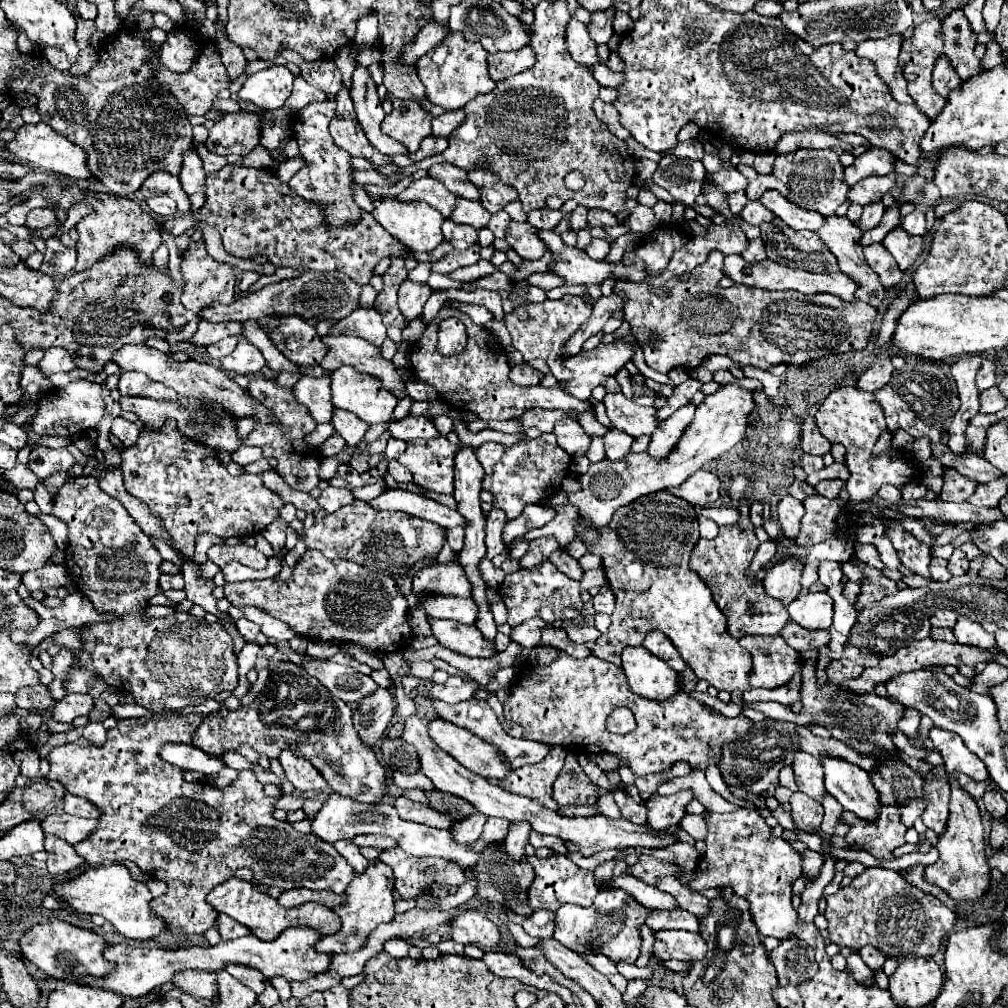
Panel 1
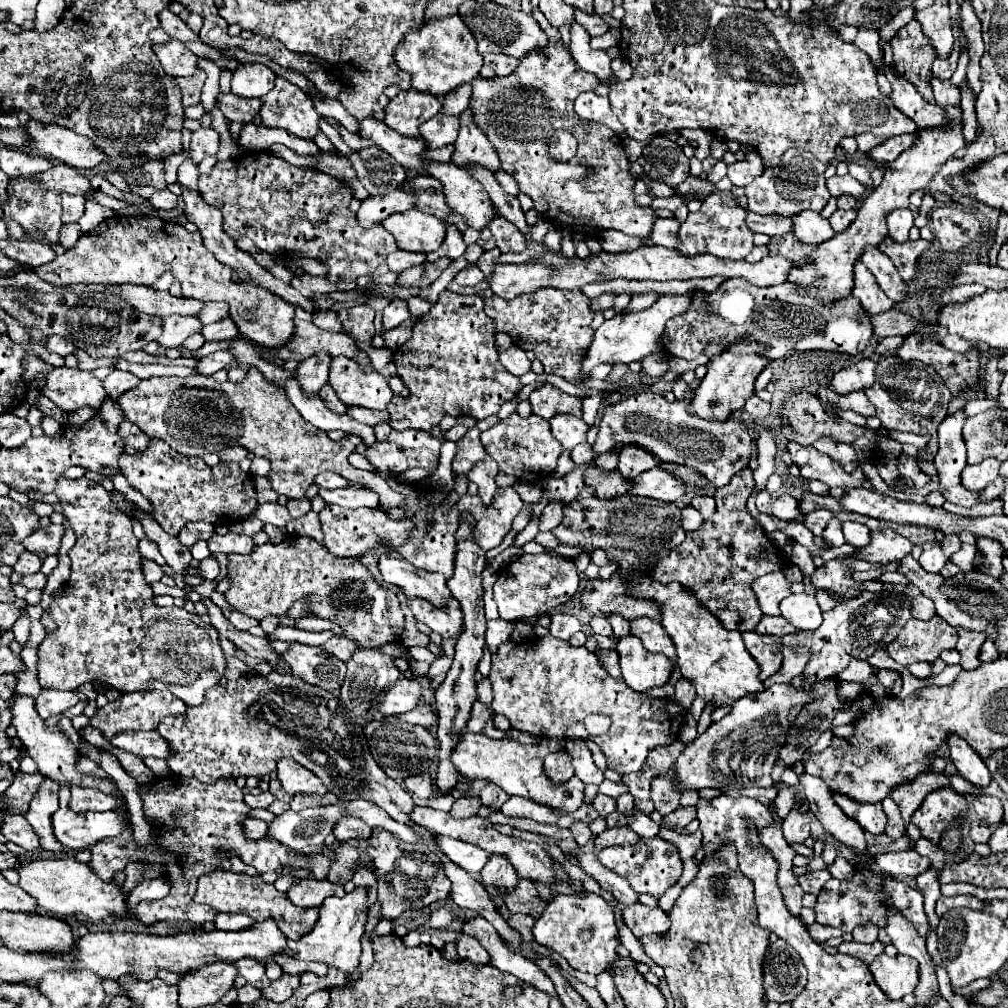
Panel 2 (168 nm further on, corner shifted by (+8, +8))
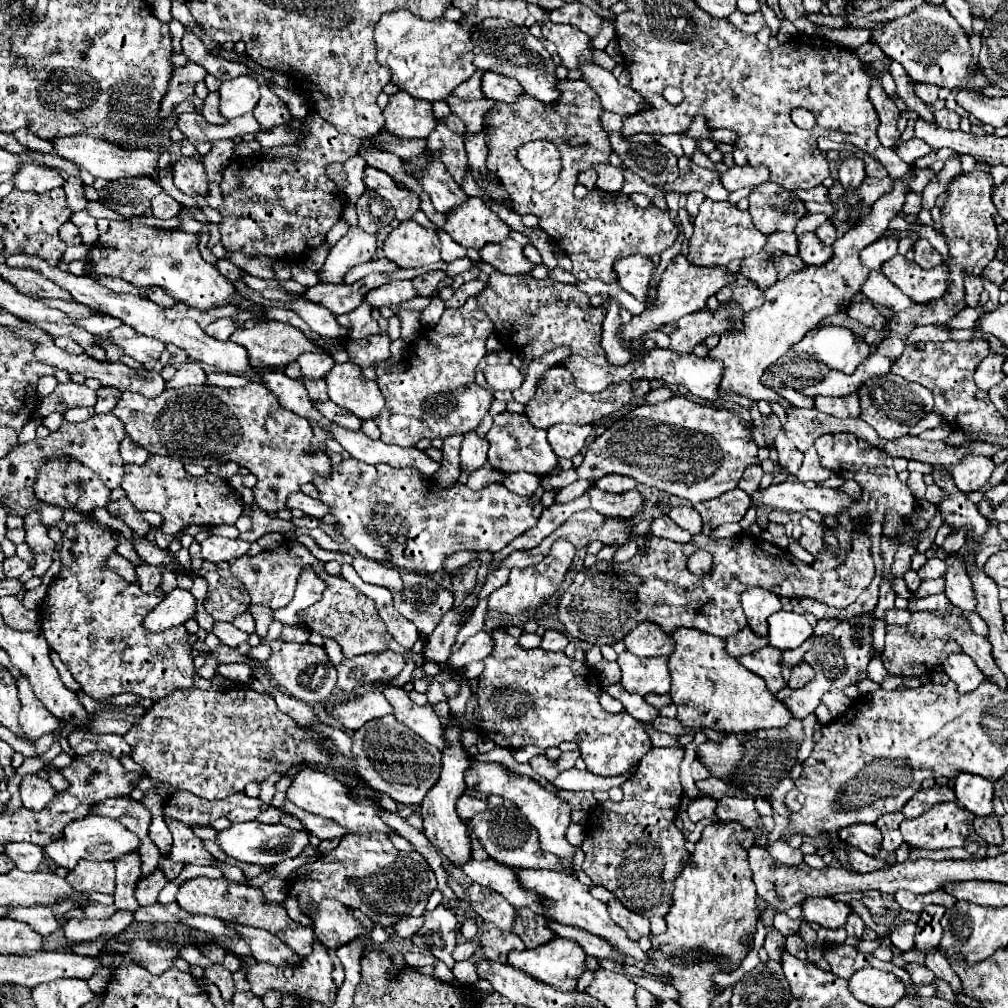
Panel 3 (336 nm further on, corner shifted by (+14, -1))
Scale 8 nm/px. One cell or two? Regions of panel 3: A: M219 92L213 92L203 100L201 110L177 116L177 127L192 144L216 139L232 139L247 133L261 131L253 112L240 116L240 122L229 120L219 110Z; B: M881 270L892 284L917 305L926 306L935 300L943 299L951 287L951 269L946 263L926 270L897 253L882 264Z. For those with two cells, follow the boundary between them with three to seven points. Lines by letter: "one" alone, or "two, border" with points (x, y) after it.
A: two, border (200, 110), (201, 115), (210, 123), (221, 124), (227, 122)
B: one

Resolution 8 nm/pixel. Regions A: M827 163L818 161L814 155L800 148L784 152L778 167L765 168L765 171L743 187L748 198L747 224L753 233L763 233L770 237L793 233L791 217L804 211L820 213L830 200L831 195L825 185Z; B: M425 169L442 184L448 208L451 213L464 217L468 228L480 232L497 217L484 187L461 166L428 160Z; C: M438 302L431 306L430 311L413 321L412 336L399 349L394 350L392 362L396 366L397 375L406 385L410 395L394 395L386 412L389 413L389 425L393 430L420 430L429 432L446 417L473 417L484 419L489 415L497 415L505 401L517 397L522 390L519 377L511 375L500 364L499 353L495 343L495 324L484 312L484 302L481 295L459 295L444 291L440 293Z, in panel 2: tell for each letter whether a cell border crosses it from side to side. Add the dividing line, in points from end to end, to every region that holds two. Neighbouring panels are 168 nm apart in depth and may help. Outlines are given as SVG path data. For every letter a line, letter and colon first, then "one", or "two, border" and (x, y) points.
A: two, border (747, 210), (753, 210), (764, 215), (779, 215), (790, 218)
B: one
C: one

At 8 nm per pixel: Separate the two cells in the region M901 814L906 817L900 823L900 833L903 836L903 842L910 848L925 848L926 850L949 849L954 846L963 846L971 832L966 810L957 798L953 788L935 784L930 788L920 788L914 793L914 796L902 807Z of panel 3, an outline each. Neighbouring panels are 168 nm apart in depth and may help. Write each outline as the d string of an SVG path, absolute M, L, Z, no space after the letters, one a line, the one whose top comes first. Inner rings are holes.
M935 784L930 788L920 788L914 793L914 796L906 802L902 807L901 814L906 819L916 818L920 814L926 812L932 806L939 804L939 802L957 801L953 788L949 786L941 786Z
M957 801L939 802L916 818L900 823L903 842L926 850L963 846L971 832L966 810Z

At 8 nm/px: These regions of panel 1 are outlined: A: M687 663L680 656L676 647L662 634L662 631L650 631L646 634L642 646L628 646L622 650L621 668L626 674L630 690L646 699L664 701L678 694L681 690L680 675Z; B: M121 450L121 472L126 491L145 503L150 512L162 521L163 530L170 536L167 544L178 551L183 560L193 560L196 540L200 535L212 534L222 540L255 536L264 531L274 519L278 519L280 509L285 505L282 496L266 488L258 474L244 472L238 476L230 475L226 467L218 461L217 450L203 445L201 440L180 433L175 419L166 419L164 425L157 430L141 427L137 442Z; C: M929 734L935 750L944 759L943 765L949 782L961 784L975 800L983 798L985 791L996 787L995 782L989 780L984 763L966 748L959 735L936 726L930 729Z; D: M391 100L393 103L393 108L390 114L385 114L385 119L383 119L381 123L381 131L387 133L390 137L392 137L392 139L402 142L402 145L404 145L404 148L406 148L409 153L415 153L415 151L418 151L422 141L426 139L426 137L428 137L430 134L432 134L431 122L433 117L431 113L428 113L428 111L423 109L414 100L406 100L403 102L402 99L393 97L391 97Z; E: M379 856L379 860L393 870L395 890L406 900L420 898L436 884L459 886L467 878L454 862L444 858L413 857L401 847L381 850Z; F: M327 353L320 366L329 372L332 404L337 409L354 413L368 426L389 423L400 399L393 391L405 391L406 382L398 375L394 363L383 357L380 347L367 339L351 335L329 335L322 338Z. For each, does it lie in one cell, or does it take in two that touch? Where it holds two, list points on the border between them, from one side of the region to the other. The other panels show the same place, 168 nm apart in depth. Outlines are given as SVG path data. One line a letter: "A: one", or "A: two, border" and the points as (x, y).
A: two, border (642, 646), (645, 646), (655, 656), (661, 658), (678, 674)
B: one
C: two, border (947, 774), (961, 773), (979, 781), (988, 779)
D: one
E: one
F: two, border (329, 373), (342, 365), (352, 366), (356, 370), (373, 376), (392, 391)

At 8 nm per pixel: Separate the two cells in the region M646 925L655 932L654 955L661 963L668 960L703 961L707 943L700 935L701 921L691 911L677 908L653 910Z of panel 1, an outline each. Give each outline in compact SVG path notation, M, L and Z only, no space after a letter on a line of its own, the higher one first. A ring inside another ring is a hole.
M677 908L670 911L653 910L646 918L646 925L654 932L664 930L684 930L698 933L701 929L701 921L691 911Z
M684 930L655 932L654 955L661 963L668 960L703 961L707 943L700 933Z

